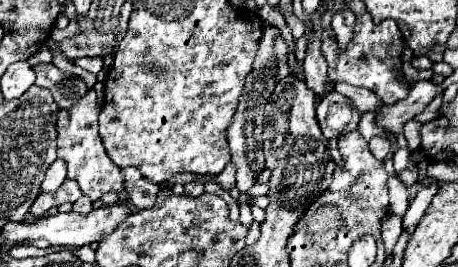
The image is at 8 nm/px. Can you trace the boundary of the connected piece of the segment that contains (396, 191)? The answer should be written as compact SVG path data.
M389 176L387 180L387 192L389 192L389 208L393 214L403 216L409 208L409 194L407 188L403 186L403 182L395 176Z

